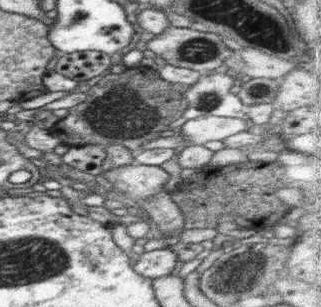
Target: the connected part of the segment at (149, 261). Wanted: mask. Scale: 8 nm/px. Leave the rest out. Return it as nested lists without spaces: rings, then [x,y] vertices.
[[[168,248],[157,249],[137,256],[137,263],[133,269],[143,277],[157,279],[171,275],[178,260],[178,255]]]

